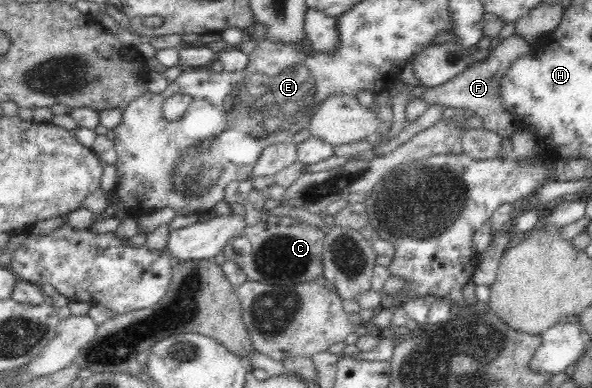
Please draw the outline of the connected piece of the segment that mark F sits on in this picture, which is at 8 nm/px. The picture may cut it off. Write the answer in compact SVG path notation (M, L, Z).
M514 35L508 37L500 42L486 59L474 62L450 81L426 91L423 95L424 101L428 101L430 106L437 103L438 105L444 105L444 107L472 110L475 115L482 117L484 129L494 131L502 137L510 139L516 131L517 125L513 115L507 110L500 97L499 81L512 65L512 62L528 55L530 49L531 44L524 41L524 38Z

